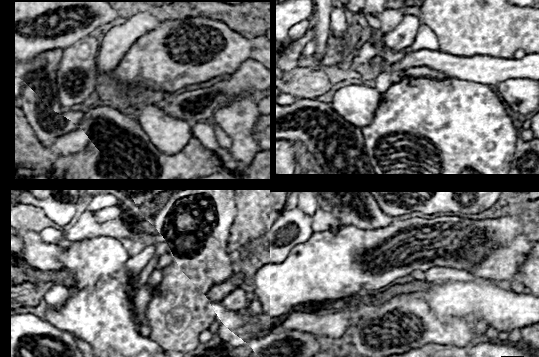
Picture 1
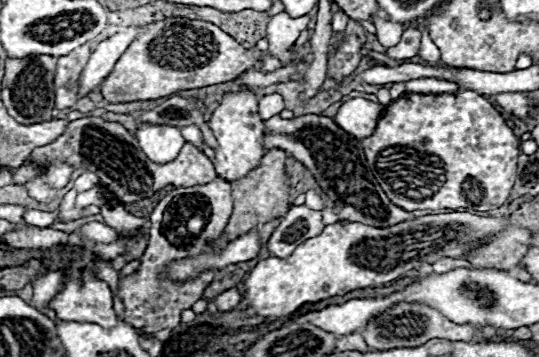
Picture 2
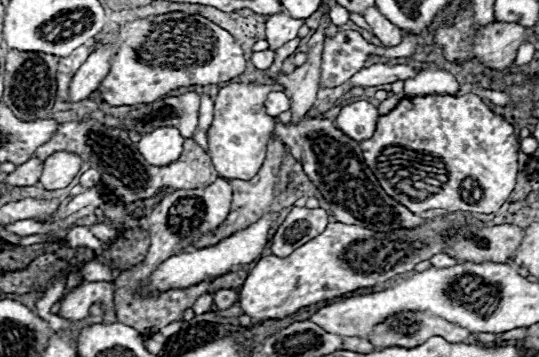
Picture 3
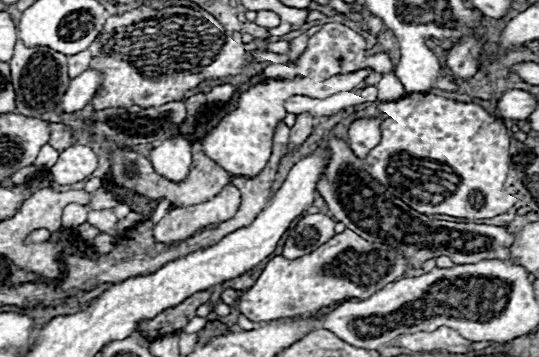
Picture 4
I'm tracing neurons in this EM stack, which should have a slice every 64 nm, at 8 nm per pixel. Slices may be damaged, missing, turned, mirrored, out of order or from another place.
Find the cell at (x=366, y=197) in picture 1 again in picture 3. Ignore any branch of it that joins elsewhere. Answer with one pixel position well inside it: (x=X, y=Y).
(x=336, y=164)

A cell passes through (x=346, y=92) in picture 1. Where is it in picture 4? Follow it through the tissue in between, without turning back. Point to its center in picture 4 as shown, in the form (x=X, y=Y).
(x=365, y=133)

